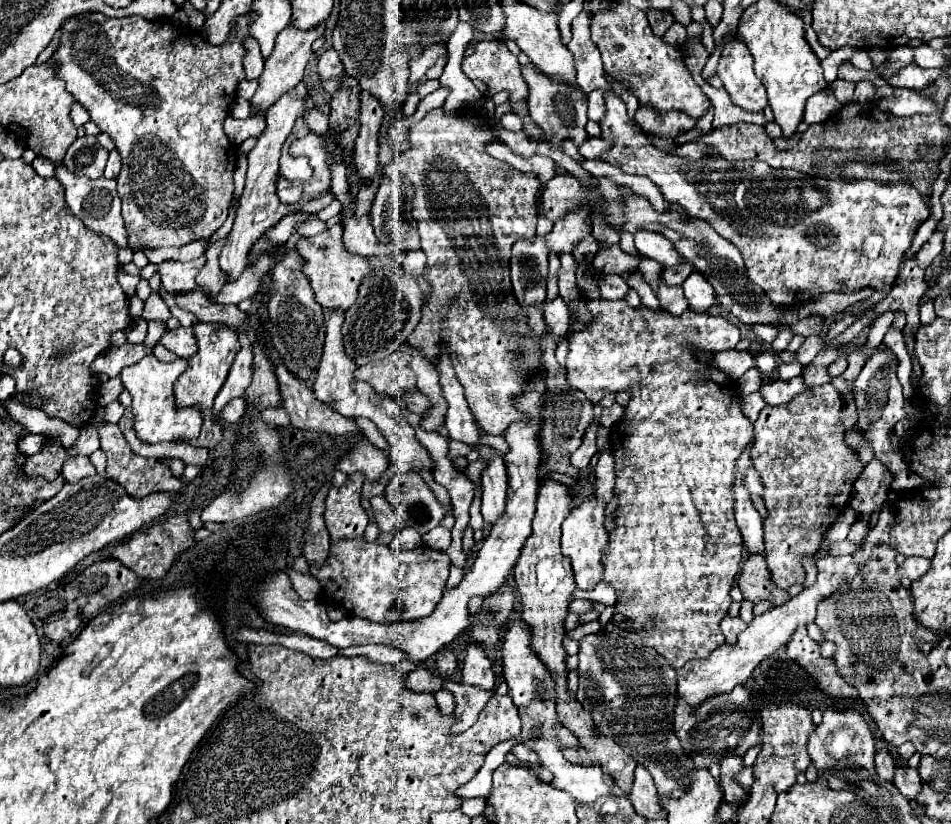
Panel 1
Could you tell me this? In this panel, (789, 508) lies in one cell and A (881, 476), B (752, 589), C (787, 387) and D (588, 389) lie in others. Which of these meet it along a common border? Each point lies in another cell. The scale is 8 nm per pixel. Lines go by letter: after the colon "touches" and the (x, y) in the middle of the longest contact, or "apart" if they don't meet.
A: touches (854, 483)
B: touches (770, 574)
C: touches (789, 400)
D: touches (753, 431)

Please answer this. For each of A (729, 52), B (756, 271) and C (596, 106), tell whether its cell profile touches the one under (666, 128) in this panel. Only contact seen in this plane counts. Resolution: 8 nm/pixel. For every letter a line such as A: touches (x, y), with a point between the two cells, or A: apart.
A: apart
B: touches (641, 128)
C: apart

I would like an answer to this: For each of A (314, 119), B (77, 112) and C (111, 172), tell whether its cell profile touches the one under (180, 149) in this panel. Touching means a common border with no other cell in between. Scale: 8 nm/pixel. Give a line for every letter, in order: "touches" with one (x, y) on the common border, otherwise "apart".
A: apart
B: touches (84, 108)
C: touches (120, 162)

